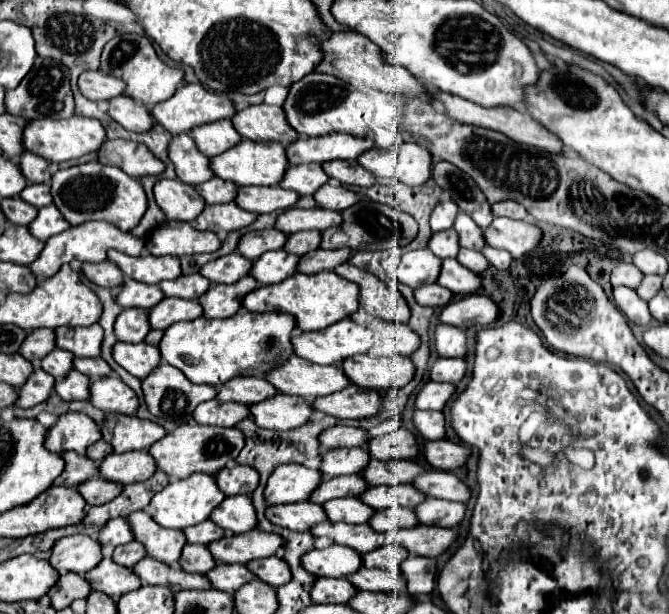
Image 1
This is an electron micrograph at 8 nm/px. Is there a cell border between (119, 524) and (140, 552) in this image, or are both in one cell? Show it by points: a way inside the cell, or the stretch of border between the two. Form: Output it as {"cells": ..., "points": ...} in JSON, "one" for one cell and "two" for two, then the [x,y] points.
{"cells":"two","points":[[113,560],[113,552],[115,551],[115,548],[117,548],[117,546],[122,546],[123,544],[135,541]]}

